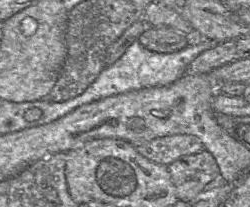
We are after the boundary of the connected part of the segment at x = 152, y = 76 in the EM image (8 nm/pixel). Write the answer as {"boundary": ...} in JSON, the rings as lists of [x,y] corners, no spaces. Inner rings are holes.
{"boundary":[[[204,39],[204,41],[199,44],[188,45],[189,46],[175,53],[155,53],[144,48],[138,40],[133,42],[125,53],[115,63],[105,67],[96,80],[80,95],[59,103],[33,101],[33,106],[29,108],[37,108],[37,110],[40,110],[41,117],[37,121],[33,121],[33,123],[30,124],[30,128],[39,124],[47,124],[55,121],[82,105],[107,97],[148,87],[169,85],[184,75],[186,67],[197,58],[199,54],[215,47],[217,43],[209,39]]]}

